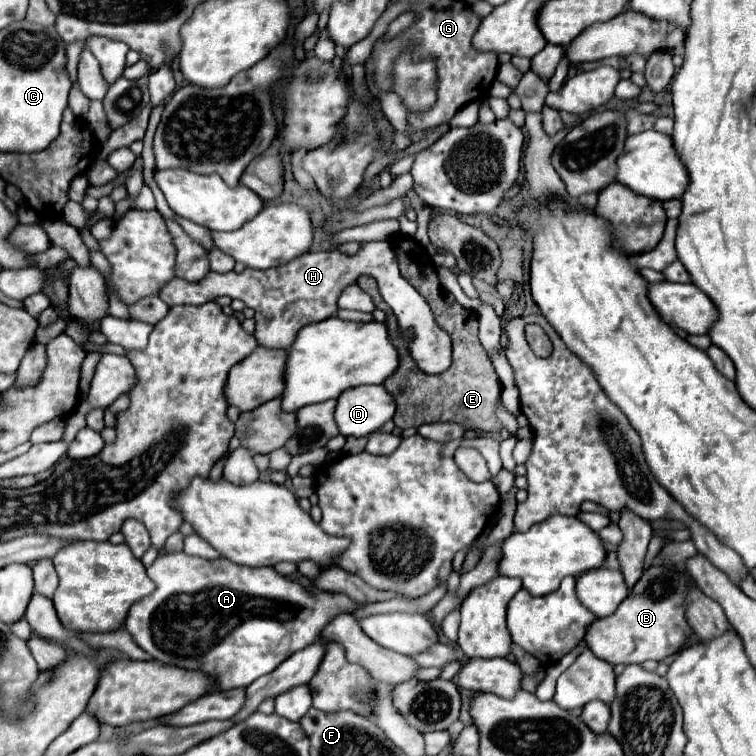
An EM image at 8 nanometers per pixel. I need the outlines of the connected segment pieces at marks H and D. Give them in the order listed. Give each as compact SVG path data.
M387 240L381 242L363 242L357 250L357 254L353 256L345 256L339 250L331 250L331 252L305 252L301 256L297 256L297 260L293 258L289 264L277 266L277 268L269 268L265 272L261 270L251 270L245 268L241 274L237 272L227 272L227 274L217 274L217 272L209 272L209 276L205 276L205 280L201 280L201 284L189 284L185 280L169 280L167 284L163 284L163 288L157 292L157 296L167 304L167 306L175 306L175 304L205 304L209 300L213 300L213 296L231 296L231 298L239 298L245 302L245 306L255 310L255 336L257 342L261 346L267 348L291 348L291 344L297 338L297 332L313 322L321 322L325 318L335 316L337 312L337 296L343 292L345 286L353 284L361 274L369 274L375 276L377 284L379 284L379 292L383 296L383 300L391 306L391 310L395 312L397 320L399 320L399 328L401 330L409 330L413 340L411 340L411 354L417 362L417 366L427 372L427 374L439 374L447 370L452 362L452 344L451 338L447 332L442 330L435 322L433 313L426 300L415 290L407 280L405 280L400 272L397 254L393 252L391 244Z
M357 386L337 398L335 418L343 436L369 436L395 414L395 400L383 386Z

